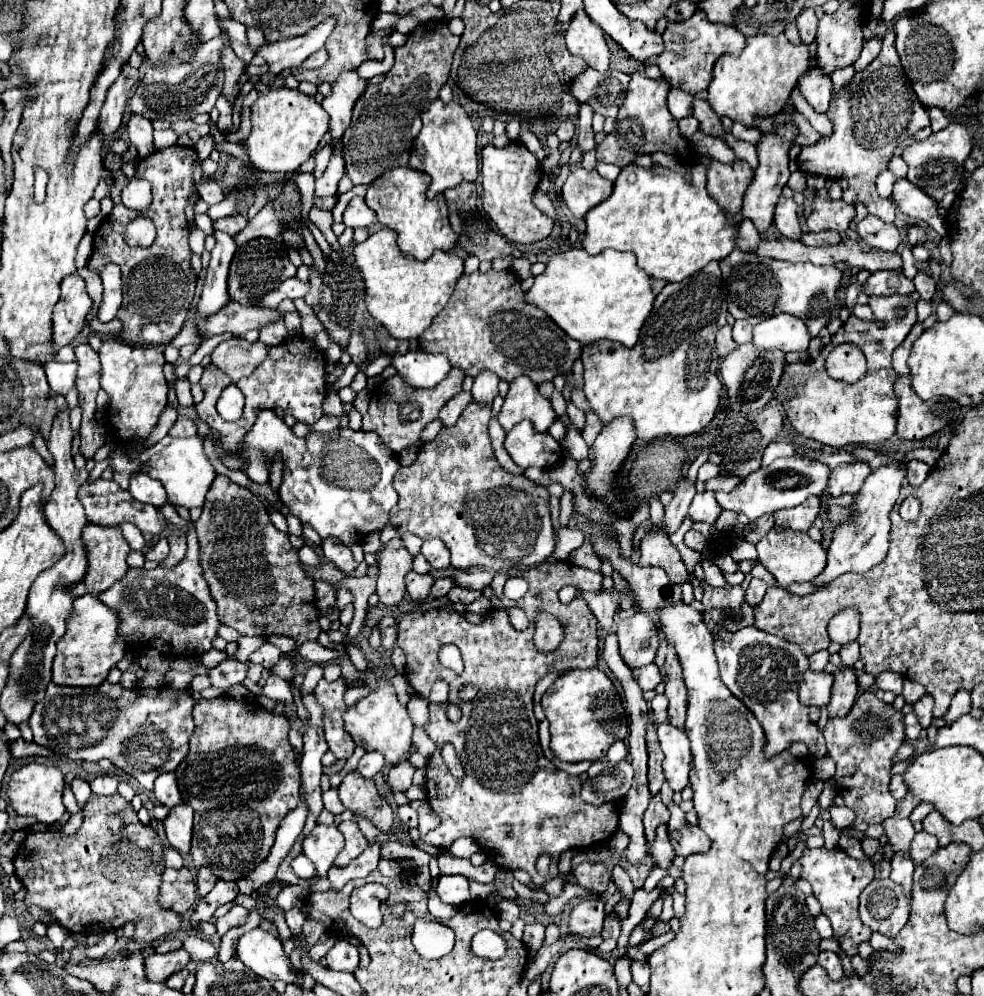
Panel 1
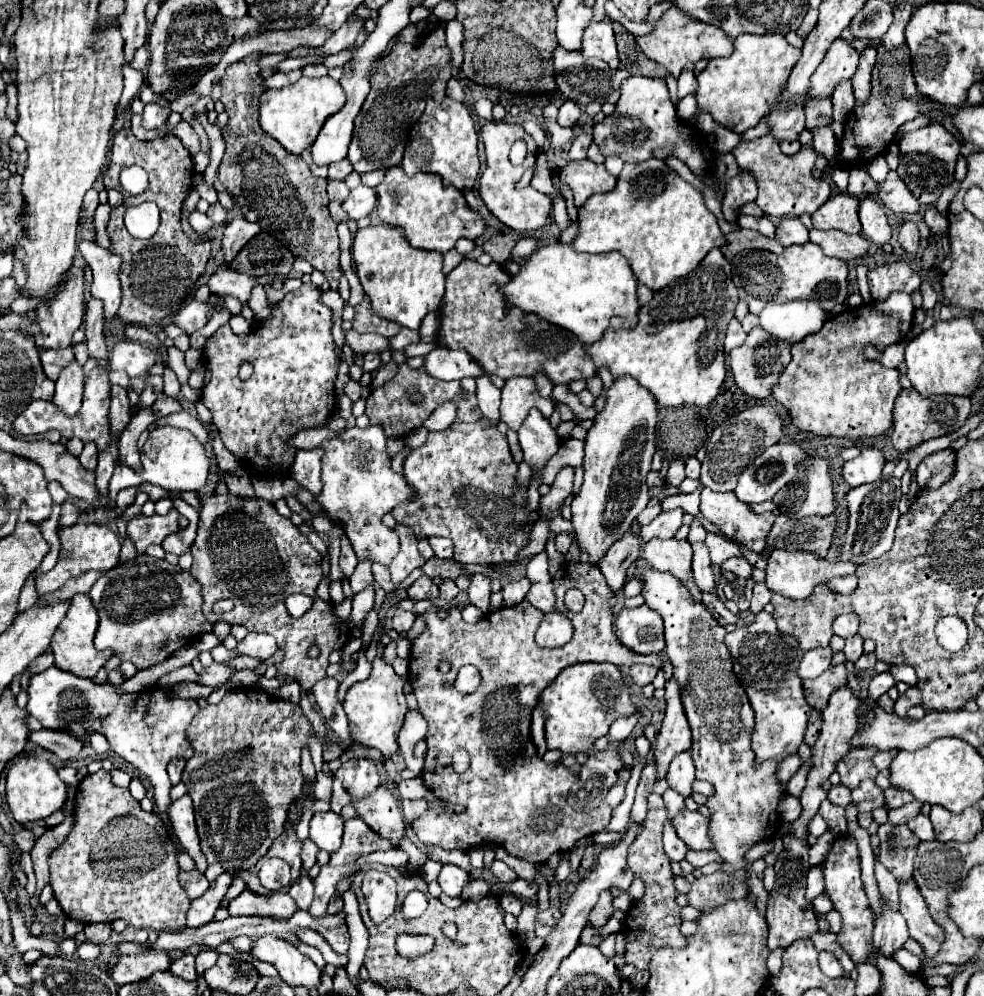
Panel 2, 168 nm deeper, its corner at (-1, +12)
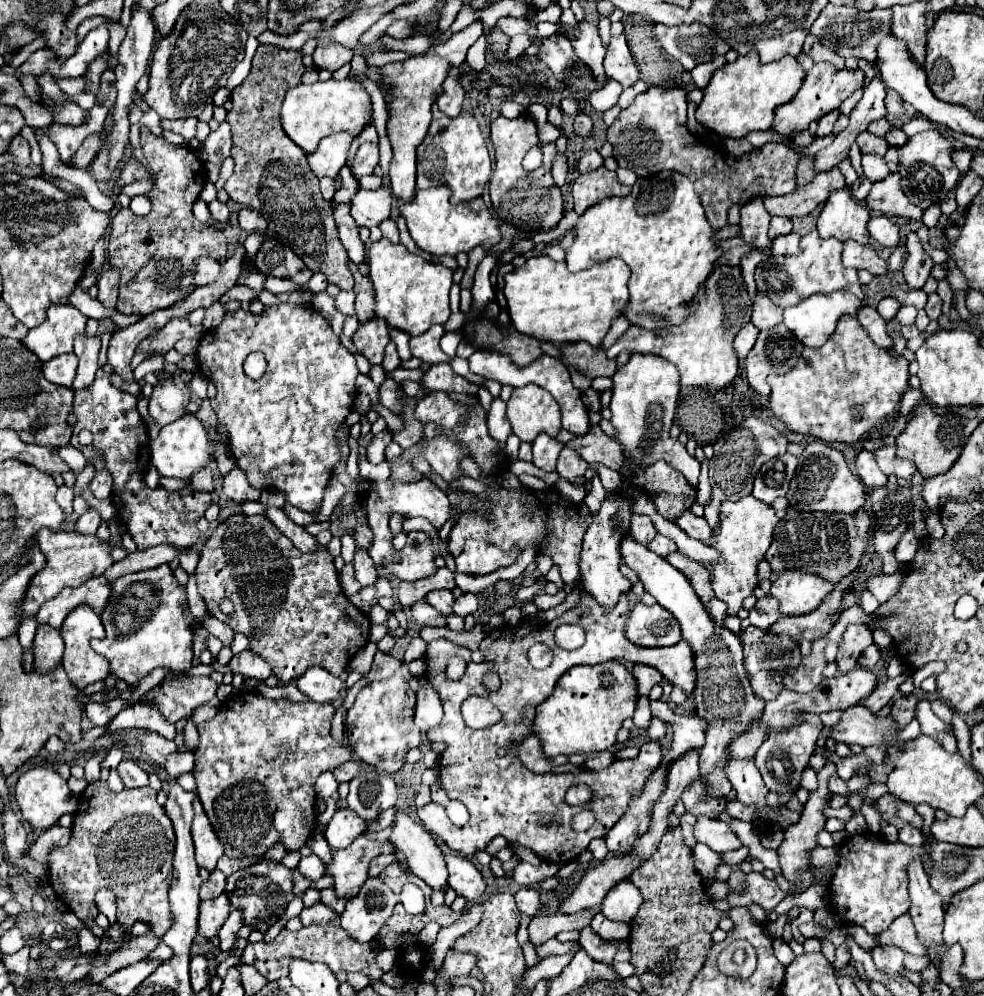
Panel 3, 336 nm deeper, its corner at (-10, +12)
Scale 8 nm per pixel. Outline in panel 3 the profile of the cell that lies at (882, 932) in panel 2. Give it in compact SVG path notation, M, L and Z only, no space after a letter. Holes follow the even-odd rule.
M885 945L883 949L875 947L871 951L871 955L873 955L877 969L883 973L899 973L903 967L903 961L905 961L905 951L895 945Z

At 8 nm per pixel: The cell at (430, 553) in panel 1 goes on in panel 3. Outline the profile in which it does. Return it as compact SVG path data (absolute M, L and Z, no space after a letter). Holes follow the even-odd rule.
M501 489L491 499L493 499L493 503L491 503L493 513L487 519L483 519L475 513L467 513L467 515L461 515L457 525L451 529L451 535L447 539L447 549L453 557L457 557L463 551L463 543L469 537L485 539L489 543L503 547L505 551L513 543L519 543L519 551L523 551L525 545L535 545L537 551L543 551L553 557L555 565L559 565L565 585L579 581L581 541L583 541L585 529L591 523L591 519L587 519L583 523L577 515L577 507L553 491Z

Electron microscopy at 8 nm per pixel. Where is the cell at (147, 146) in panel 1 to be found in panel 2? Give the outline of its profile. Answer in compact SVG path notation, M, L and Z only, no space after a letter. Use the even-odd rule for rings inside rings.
M148 103L144 107L144 113L142 113L142 123L144 123L146 129L158 129L158 127L168 123L170 113L172 113L170 109L160 107L158 103Z

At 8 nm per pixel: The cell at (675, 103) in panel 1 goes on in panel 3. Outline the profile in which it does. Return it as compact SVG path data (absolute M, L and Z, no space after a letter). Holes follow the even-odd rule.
M717 57L717 59L711 59L709 63L701 63L697 65L693 71L691 71L691 77L693 77L693 85L697 89L705 89L713 71L717 71L721 65L725 65L725 57Z

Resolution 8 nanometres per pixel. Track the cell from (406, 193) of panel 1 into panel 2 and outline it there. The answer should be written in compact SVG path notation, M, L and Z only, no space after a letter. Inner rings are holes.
M392 167L386 171L384 181L376 187L378 191L378 217L392 227L400 227L406 233L406 239L412 247L424 251L446 253L454 249L454 243L462 237L474 241L478 239L486 223L482 215L468 207L464 193L456 187L442 187L440 175L418 173L408 177L402 167Z

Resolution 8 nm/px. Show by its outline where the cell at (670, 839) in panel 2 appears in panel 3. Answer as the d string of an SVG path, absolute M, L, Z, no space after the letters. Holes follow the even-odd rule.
M695 843L695 847L691 851L693 851L693 857L695 857L693 865L695 865L697 873L711 881L713 873L715 873L715 867L721 863L721 855L715 853L713 849L705 847L703 843Z

